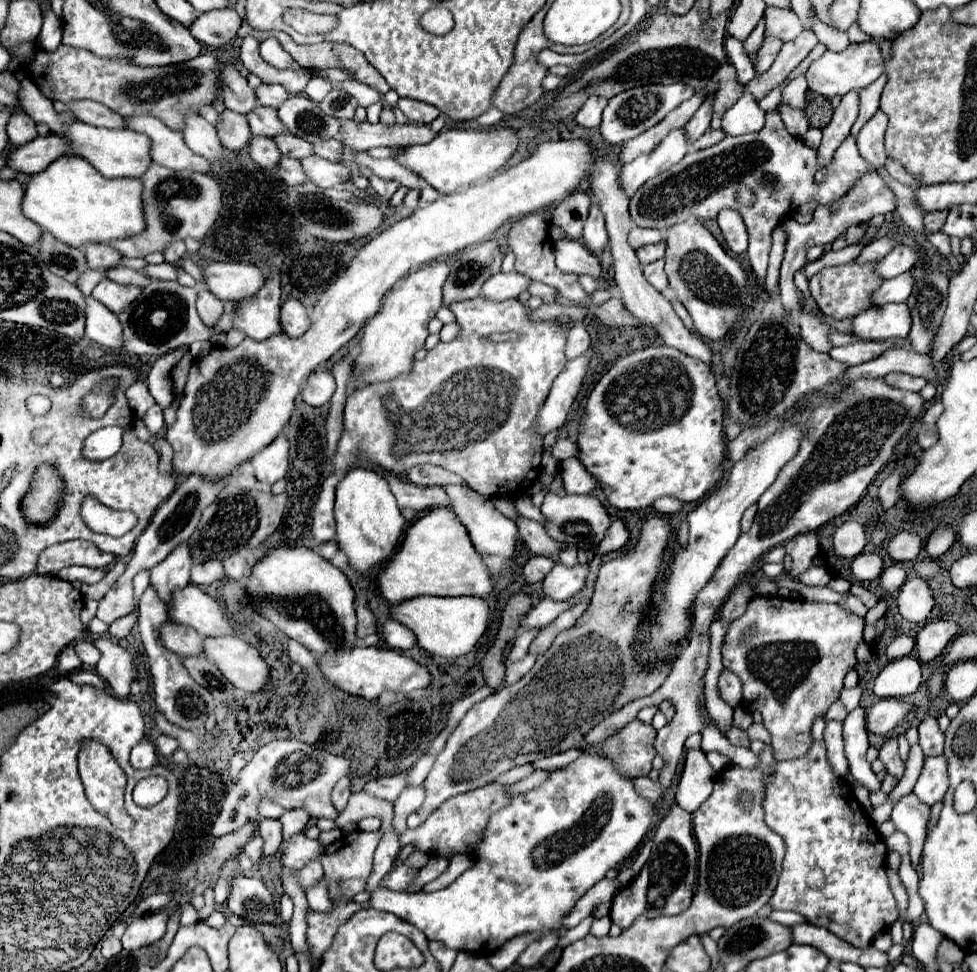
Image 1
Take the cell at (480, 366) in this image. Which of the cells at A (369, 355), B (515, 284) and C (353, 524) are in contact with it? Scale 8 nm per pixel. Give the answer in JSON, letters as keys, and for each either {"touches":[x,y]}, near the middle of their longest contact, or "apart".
{"A":{"touches":[388,380]},"B":{"touches":[498,300]},"C":{"touches":[334,498]}}

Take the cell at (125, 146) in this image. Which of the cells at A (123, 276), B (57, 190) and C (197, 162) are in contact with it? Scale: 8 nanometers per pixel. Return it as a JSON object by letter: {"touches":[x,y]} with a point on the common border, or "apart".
{"A":"apart","B":{"touches":[100,172]},"C":{"touches":[144,135]}}

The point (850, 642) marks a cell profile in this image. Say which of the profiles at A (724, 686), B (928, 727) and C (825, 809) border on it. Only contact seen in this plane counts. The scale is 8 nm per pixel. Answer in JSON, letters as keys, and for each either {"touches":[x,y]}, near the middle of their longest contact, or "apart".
{"A":{"touches":[739,680]},"B":"apart","C":{"touches":[798,756]}}

